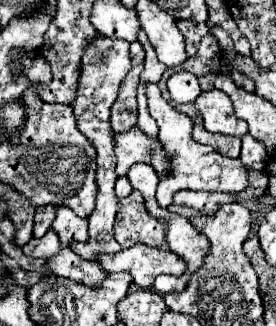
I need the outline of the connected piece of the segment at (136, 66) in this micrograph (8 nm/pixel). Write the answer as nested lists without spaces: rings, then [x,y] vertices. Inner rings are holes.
[[[140,42],[130,44],[130,56],[132,56],[132,68],[126,74],[126,80],[120,84],[118,98],[112,104],[112,130],[114,132],[128,132],[136,126],[138,120],[138,102],[136,102],[136,90],[140,82],[140,74],[144,68],[144,50]]]

